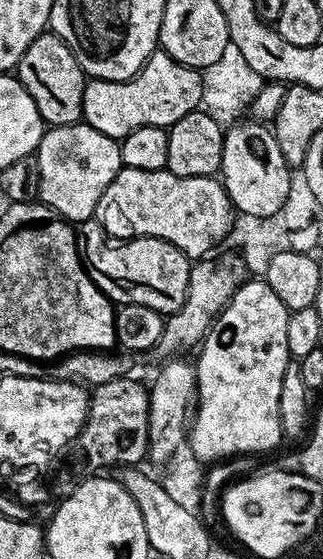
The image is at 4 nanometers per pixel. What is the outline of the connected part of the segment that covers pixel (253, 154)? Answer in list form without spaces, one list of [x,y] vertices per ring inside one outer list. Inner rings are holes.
[[[259,121],[241,122],[228,126],[223,136],[221,182],[238,214],[278,216],[293,186],[292,168],[281,155],[281,145],[277,145],[270,126]]]

